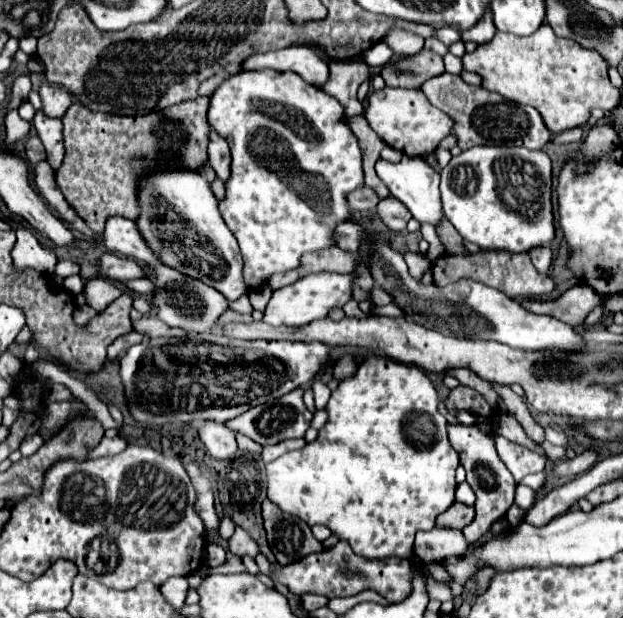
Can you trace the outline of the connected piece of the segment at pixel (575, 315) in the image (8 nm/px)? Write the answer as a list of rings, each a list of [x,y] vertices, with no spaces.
[[[585,283],[567,289],[553,301],[521,301],[523,309],[537,315],[549,315],[553,319],[569,323],[571,327],[583,325],[587,313],[599,303],[601,303],[599,293]]]

